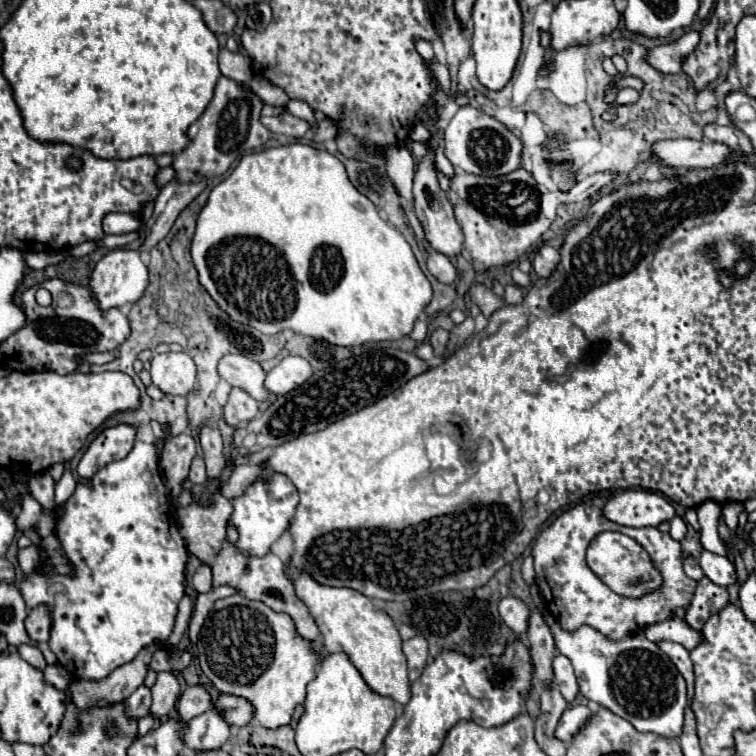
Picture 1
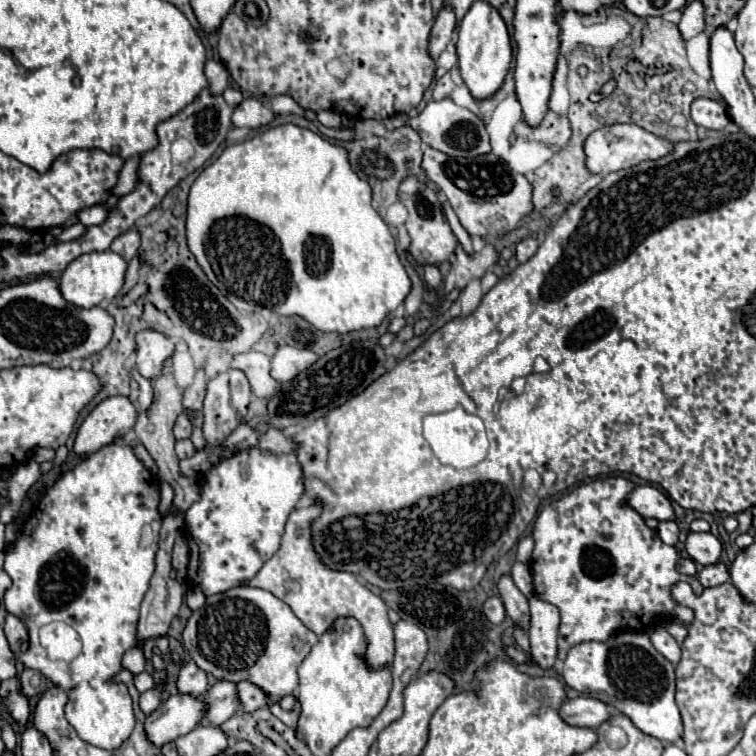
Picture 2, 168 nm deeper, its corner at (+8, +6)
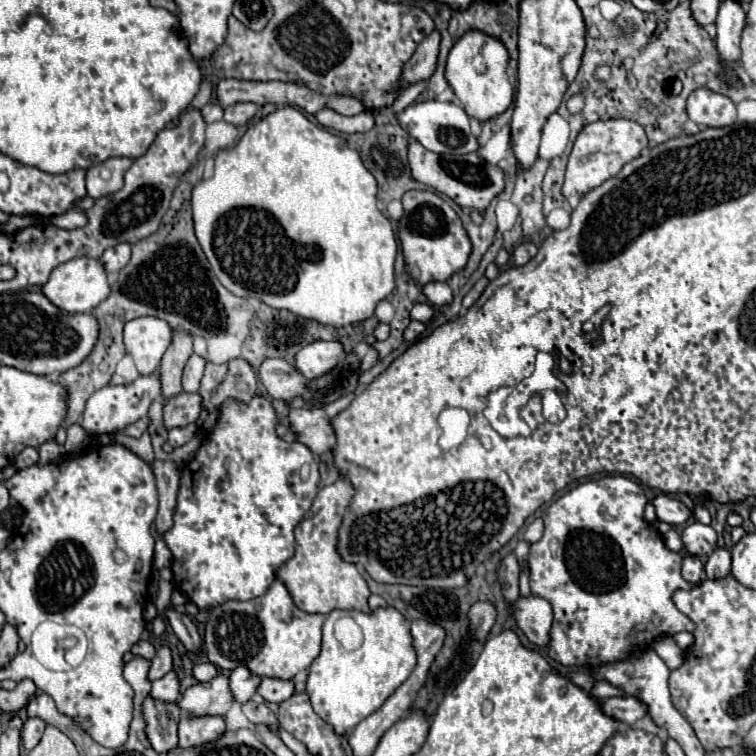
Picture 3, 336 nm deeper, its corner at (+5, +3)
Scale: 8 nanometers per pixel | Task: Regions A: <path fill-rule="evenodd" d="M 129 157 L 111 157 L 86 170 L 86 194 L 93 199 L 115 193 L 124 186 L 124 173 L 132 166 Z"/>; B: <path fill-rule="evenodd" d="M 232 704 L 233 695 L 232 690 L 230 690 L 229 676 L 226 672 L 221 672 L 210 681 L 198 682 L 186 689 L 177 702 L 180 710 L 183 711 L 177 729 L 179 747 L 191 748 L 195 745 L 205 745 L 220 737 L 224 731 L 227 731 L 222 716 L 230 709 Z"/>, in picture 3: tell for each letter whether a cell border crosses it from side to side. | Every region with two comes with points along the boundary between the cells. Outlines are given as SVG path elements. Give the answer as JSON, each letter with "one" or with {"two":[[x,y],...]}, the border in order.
{"A":"one","B":{"two":[[183,716],[202,715],[221,716]]}}

